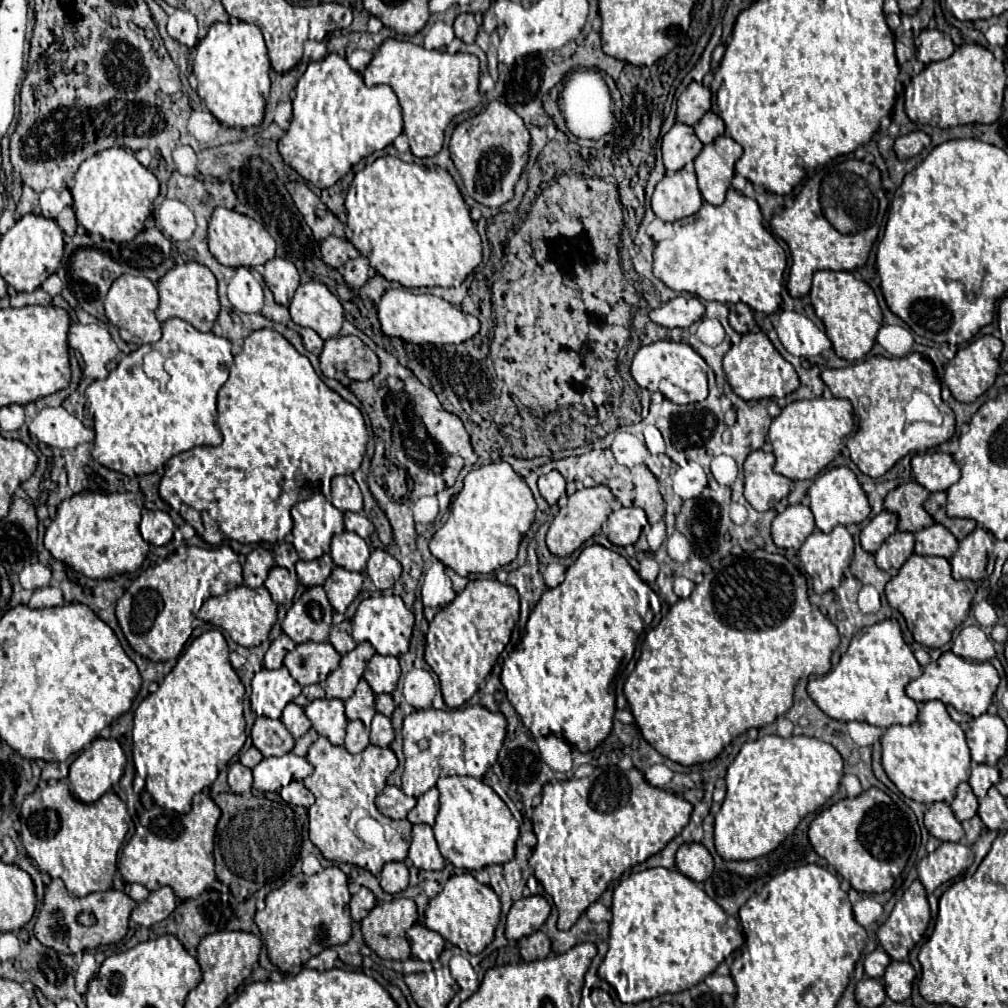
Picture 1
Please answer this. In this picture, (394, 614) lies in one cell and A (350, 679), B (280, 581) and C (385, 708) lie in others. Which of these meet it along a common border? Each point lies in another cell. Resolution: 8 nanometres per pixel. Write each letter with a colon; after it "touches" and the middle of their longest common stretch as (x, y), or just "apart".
A: touches (368, 642)
B: apart
C: apart

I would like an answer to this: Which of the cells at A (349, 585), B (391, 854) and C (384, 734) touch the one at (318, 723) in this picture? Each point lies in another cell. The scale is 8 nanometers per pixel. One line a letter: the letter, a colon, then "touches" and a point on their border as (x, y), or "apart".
A: apart
B: touches (330, 741)
C: apart

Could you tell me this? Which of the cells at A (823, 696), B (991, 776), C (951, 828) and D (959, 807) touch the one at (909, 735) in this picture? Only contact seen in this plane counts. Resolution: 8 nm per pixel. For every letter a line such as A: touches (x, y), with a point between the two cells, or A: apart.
A: touches (905, 725)
B: touches (969, 772)
C: touches (938, 801)
D: touches (956, 790)

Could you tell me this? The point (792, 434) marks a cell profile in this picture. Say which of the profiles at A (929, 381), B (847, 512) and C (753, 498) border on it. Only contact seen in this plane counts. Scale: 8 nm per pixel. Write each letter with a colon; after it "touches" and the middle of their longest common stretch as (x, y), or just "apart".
A: touches (843, 398)
B: touches (818, 474)
C: touches (775, 471)

